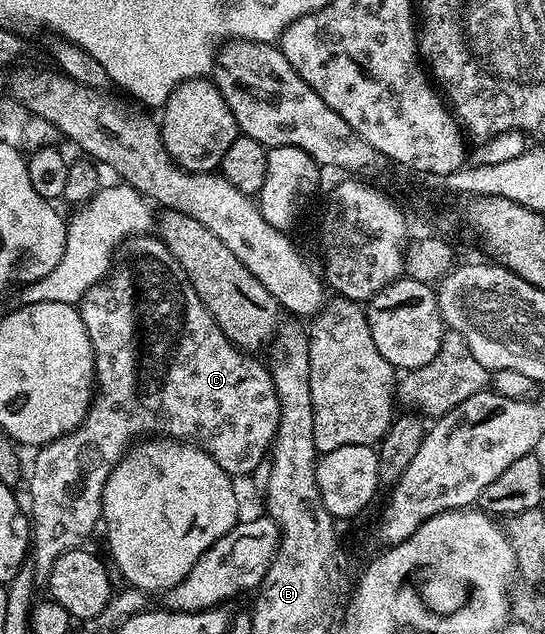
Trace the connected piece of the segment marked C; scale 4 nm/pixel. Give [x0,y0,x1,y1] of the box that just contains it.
[27,233,281,581]

